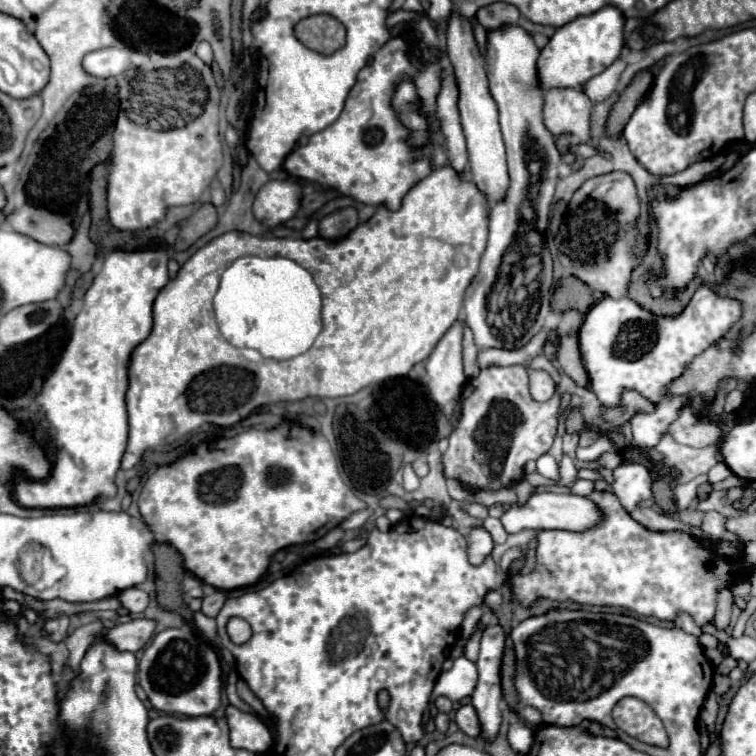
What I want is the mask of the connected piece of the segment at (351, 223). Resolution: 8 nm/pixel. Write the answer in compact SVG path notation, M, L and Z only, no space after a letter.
M341 209L331 215L325 215L319 221L319 235L325 239L341 239L351 233L359 223L359 215L355 209Z

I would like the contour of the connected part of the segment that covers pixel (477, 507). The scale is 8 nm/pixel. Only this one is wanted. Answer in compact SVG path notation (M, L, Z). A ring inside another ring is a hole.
M464 503L463 509L476 519L484 520L488 516L488 509L477 503Z

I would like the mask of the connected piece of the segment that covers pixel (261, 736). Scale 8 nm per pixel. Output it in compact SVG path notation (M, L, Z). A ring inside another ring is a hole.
M227 705L225 719L229 725L231 747L253 751L253 753L263 753L269 749L273 741L271 731L255 715L245 713L233 705Z

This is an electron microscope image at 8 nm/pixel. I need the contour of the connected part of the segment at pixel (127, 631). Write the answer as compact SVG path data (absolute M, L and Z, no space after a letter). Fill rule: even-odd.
M133 619L129 623L121 623L121 625L107 629L105 641L113 645L117 651L137 653L149 643L149 639L153 637L153 629L155 629L155 621Z

